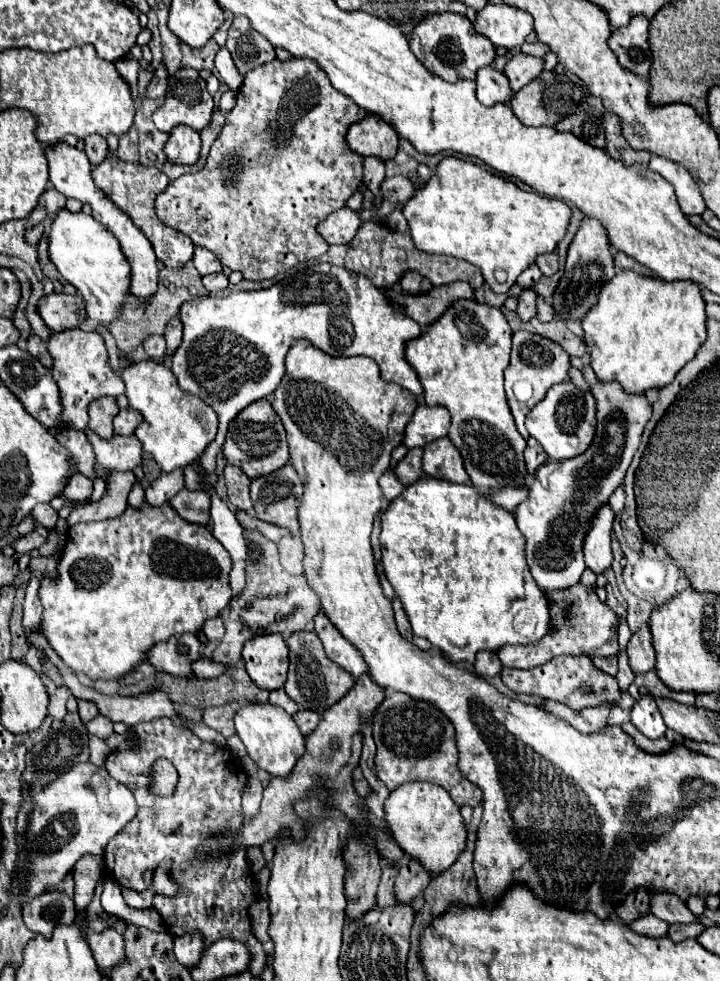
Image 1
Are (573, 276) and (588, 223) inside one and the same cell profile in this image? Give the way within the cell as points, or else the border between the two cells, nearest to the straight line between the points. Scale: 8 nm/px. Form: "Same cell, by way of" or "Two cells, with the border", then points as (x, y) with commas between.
Same cell, by way of (583, 260)

